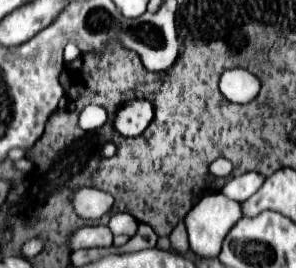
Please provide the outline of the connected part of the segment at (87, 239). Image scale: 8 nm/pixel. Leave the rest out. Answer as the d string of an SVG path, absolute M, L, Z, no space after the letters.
M83 226L69 238L69 250L81 250L81 248L95 248L95 246L111 246L113 234L107 226Z

